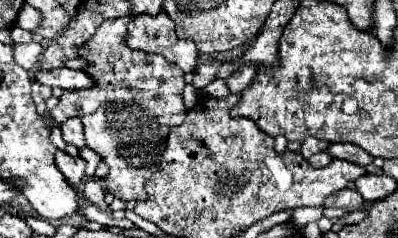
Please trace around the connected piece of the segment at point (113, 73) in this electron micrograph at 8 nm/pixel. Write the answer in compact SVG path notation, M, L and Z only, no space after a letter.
M129 19L105 21L81 55L89 61L87 73L97 77L97 87L63 91L51 119L61 125L69 117L79 117L85 127L87 145L109 165L105 187L117 199L145 201L145 181L155 173L155 163L165 151L165 137L173 125L185 119L183 71L161 55L133 51L125 45Z

